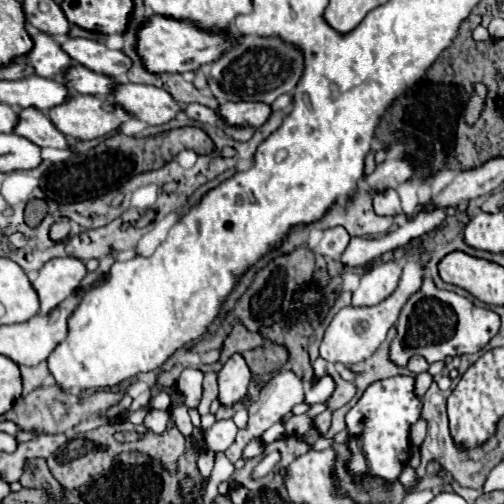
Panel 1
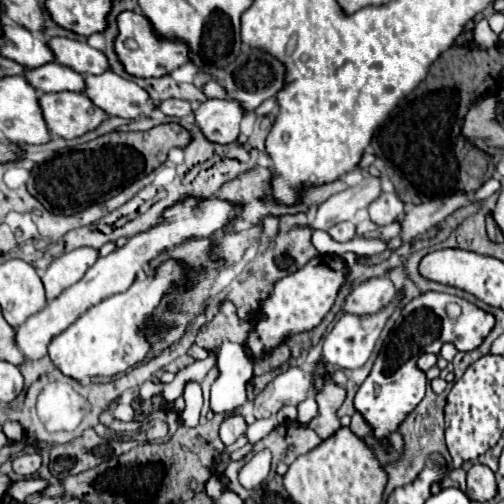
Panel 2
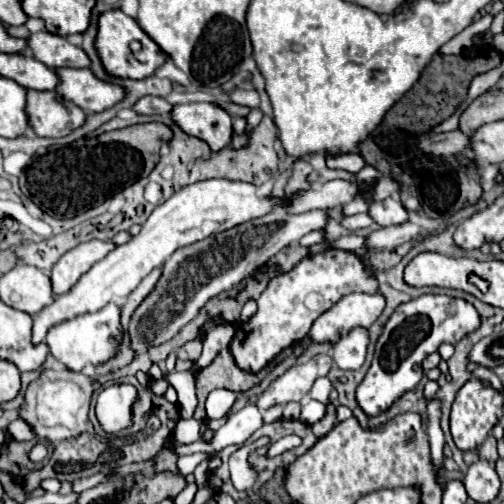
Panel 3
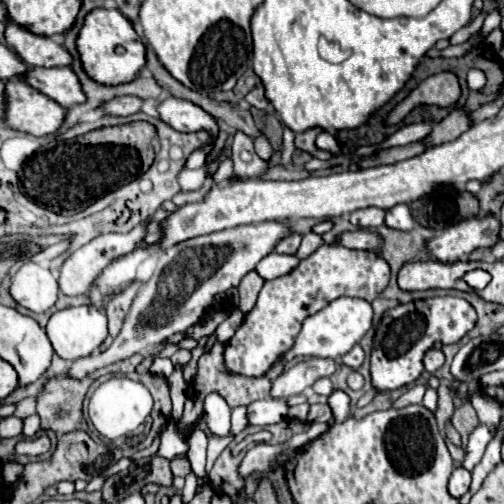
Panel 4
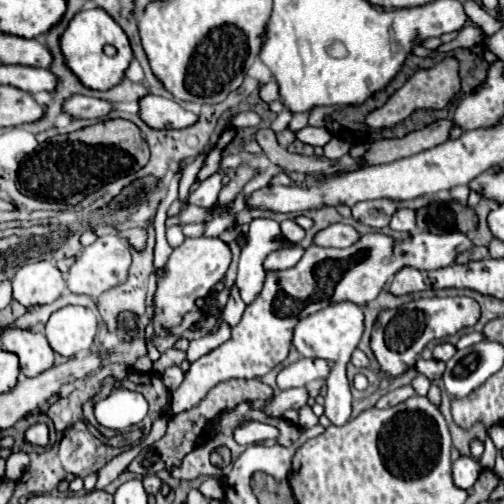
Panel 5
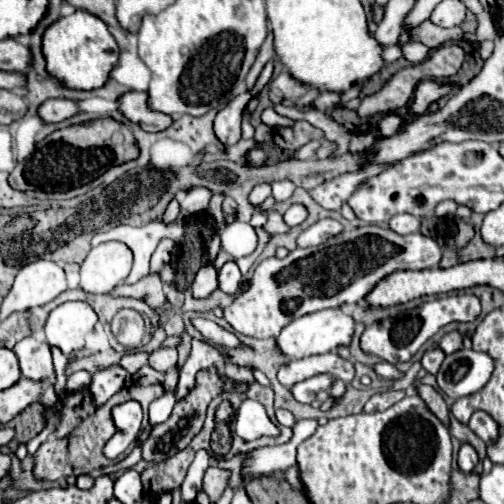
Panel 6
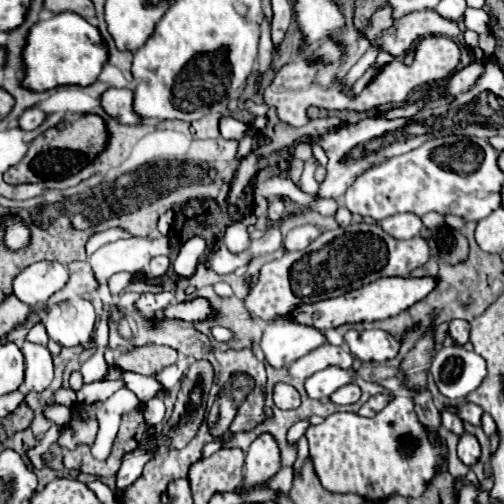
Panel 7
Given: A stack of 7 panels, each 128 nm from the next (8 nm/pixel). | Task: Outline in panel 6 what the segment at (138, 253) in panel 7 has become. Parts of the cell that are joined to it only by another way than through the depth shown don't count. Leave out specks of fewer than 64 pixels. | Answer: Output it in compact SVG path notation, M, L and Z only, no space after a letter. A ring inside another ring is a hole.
M104 242L90 250L80 266L80 284L86 292L112 292L132 270L132 250L122 242Z

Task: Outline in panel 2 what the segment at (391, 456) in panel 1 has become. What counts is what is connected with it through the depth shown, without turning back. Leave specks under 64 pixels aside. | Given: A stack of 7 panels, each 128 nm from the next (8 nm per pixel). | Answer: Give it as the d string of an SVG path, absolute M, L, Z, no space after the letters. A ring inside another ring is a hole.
M426 292L418 298L410 300L404 308L400 318L396 320L396 328L390 332L390 340L384 342L372 372L362 382L354 396L356 410L366 418L366 422L372 426L374 436L380 438L382 444L386 444L386 436L394 432L408 412L414 410L414 406L424 398L426 392L426 376L416 368L416 360L424 352L440 353L444 342L454 342L458 350L474 350L482 344L482 340L488 336L488 332L494 328L494 316L484 312L482 308L474 306L472 302L440 292ZM456 302L460 306L460 314L448 314L446 306Z

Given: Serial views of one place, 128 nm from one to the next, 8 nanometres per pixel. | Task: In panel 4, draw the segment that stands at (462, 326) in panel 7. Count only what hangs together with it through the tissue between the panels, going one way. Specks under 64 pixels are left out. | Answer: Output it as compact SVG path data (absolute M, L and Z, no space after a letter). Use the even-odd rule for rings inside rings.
M428 350L426 356L424 356L424 366L426 366L426 372L436 372L440 366L444 364L444 352L442 350Z

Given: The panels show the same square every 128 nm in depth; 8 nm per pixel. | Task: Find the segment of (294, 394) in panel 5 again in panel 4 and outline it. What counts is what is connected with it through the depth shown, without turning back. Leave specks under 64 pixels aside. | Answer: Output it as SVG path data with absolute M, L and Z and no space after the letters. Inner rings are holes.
M266 398L266 400L256 400L248 406L248 420L250 424L256 424L256 426L268 426L268 424L282 422L286 416L288 416L286 400Z

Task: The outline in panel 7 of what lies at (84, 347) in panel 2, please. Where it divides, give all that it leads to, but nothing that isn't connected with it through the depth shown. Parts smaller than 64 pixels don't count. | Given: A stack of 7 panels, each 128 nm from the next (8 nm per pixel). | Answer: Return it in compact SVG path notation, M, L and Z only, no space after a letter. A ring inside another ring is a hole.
M74 298L50 308L44 326L48 336L60 346L86 344L94 332L96 310L92 302L84 298Z

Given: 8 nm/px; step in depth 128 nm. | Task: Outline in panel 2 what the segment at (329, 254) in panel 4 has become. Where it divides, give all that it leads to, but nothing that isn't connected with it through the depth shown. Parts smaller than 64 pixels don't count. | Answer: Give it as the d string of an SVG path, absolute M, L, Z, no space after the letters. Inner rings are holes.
M316 256L304 264L304 268L298 268L296 272L284 276L284 280L278 280L272 288L272 296L260 304L262 318L254 324L246 338L244 348L248 348L248 354L252 358L260 358L278 348L290 334L300 334L316 328L332 308L336 294L346 280L346 274L348 268L340 256Z

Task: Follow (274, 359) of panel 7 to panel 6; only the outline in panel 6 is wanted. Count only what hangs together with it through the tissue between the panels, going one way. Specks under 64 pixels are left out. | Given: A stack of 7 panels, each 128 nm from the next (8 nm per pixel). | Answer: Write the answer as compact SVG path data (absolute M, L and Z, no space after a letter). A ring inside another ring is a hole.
M330 308L330 310L312 312L308 316L300 316L300 318L292 320L288 326L282 328L280 336L276 338L276 346L284 356L296 360L296 358L312 356L312 354L332 352L340 344L350 346L352 334L354 334L354 320L348 314L344 314L340 308Z

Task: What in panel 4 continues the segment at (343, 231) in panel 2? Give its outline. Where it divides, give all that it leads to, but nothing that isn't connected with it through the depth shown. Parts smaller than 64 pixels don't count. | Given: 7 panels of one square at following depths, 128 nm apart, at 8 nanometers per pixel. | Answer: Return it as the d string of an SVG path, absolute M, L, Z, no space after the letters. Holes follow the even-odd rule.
M360 208L350 214L350 222L362 228L368 226L382 226L384 224L384 210L382 208Z

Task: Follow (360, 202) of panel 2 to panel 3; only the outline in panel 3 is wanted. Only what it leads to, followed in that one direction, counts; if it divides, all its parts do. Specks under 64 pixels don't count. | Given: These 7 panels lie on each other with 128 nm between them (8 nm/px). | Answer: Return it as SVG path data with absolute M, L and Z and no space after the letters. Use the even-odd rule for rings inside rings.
M274 210L262 218L244 222L228 232L208 236L196 244L178 248L164 264L162 274L152 288L152 292L134 310L128 326L130 348L138 356L148 346L158 346L174 338L190 320L194 320L200 308L220 292L226 292L248 278L256 268L264 266L276 252L288 244L296 244L304 234L320 230L328 220L326 210L312 210L304 214L288 214L284 210Z

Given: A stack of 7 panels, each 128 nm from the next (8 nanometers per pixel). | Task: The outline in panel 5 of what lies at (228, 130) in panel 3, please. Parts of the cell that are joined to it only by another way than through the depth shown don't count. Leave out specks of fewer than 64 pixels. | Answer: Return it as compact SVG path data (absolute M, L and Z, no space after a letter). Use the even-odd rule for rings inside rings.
M148 94L148 96L140 98L138 106L140 106L140 118L154 130L186 128L186 126L192 126L198 120L198 116L194 112L184 110L172 98Z

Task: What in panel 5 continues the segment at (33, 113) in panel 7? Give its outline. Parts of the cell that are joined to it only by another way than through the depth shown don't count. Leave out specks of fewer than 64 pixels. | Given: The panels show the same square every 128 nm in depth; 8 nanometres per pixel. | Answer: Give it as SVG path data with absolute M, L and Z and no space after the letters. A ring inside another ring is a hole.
M70 96L62 104L62 112L72 118L102 118L110 112L110 102L90 96Z

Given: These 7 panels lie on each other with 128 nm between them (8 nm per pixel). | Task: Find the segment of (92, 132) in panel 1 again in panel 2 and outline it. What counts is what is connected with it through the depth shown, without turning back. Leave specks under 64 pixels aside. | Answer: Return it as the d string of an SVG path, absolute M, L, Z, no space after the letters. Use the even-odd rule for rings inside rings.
M80 92L40 94L38 100L52 136L78 138L106 118L106 114Z

